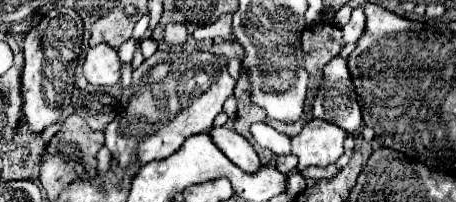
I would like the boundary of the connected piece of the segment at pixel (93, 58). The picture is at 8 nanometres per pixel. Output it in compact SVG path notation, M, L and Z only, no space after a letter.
M97 44L89 48L83 64L83 76L95 86L113 86L121 78L121 60L117 50L109 44Z

